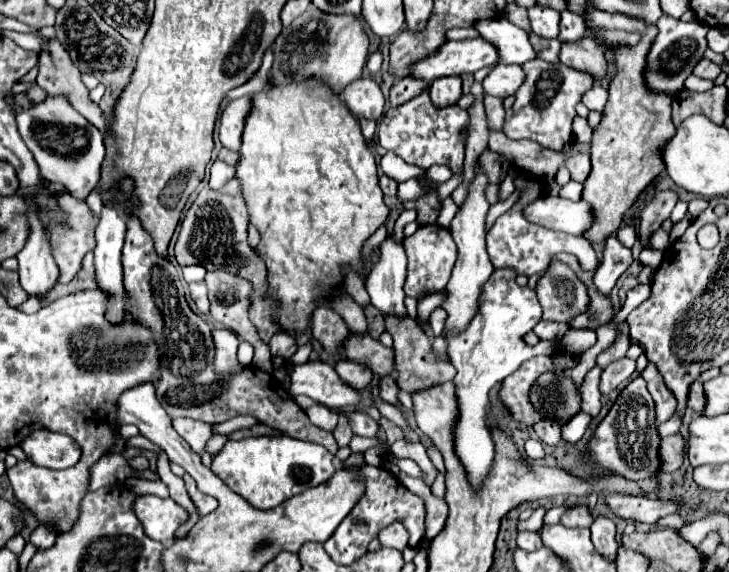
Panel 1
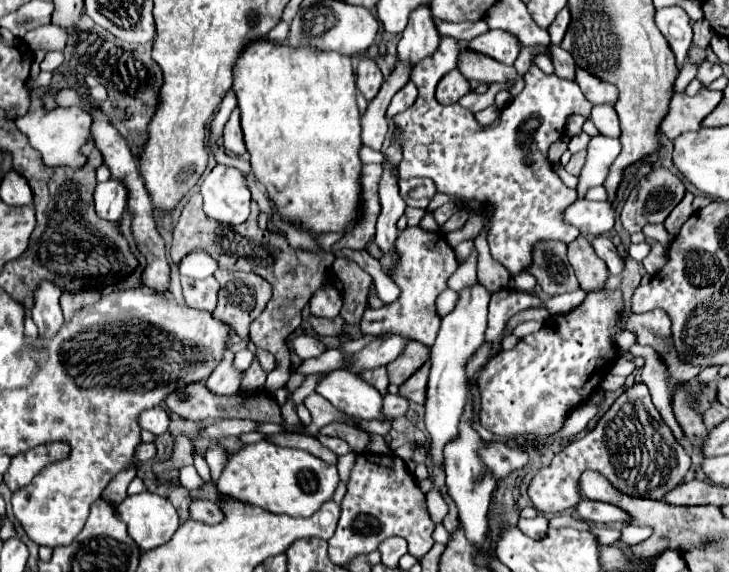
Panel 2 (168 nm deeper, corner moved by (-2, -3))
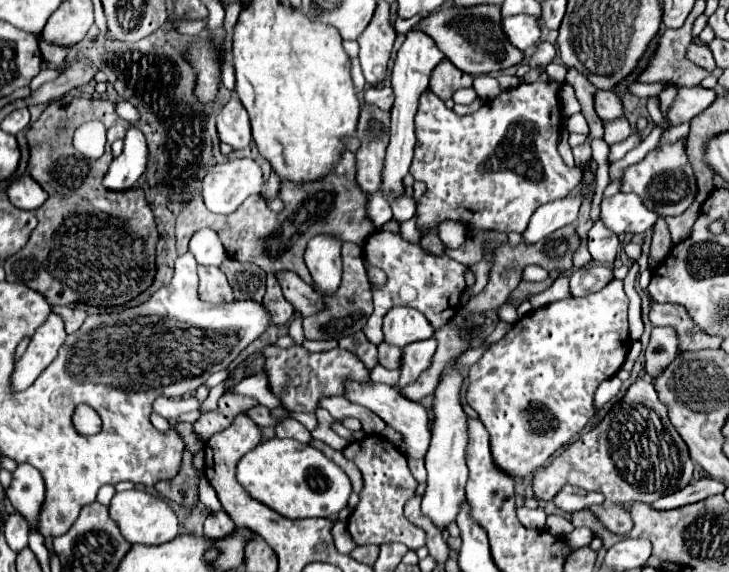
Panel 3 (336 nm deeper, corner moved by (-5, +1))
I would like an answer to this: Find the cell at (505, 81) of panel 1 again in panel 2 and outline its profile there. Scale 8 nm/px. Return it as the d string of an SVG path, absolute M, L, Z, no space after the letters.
M461 49L459 55L459 71L469 79L469 81L479 81L479 83L515 83L517 81L517 71L513 65L501 65L491 57L465 51Z

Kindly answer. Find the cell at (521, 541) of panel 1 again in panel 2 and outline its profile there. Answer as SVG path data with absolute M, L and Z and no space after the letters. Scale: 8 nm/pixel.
M537 515L535 519L519 519L519 529L531 539L543 539L547 535L549 519L545 515Z

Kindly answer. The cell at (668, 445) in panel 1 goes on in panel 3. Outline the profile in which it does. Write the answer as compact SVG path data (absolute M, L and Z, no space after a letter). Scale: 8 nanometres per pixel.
M654 327L652 337L650 337L650 345L646 347L646 371L650 375L658 375L658 371L662 371L662 367L666 367L676 355L678 355L678 335L676 335L676 331L672 327Z

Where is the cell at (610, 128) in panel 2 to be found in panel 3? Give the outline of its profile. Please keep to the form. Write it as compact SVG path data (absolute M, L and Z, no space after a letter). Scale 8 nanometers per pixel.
M618 119L618 121L606 121L604 123L606 127L606 133L604 133L604 141L608 145L614 145L614 143L620 143L624 139L628 139L632 135L632 127L628 125L626 119Z

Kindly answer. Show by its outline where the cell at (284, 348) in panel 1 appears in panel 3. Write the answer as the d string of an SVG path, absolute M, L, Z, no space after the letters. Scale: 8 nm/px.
M304 339L304 343L302 343L302 347L306 347L310 353L320 353L320 351L330 351L330 349L334 349L338 343L334 341L334 339L328 339L328 341L308 341L308 339Z

